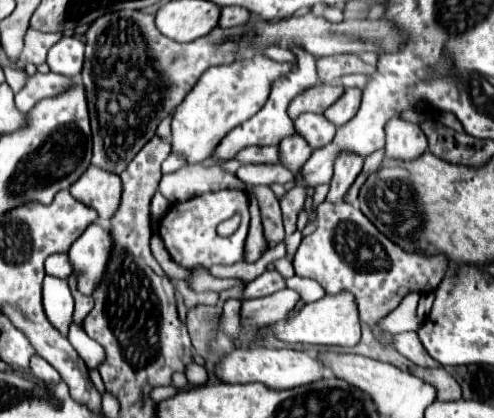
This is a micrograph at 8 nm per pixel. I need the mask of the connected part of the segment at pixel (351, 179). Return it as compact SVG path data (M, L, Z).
M339 157L335 165L335 175L331 179L331 189L327 195L329 203L345 203L345 197L363 169L361 157Z

